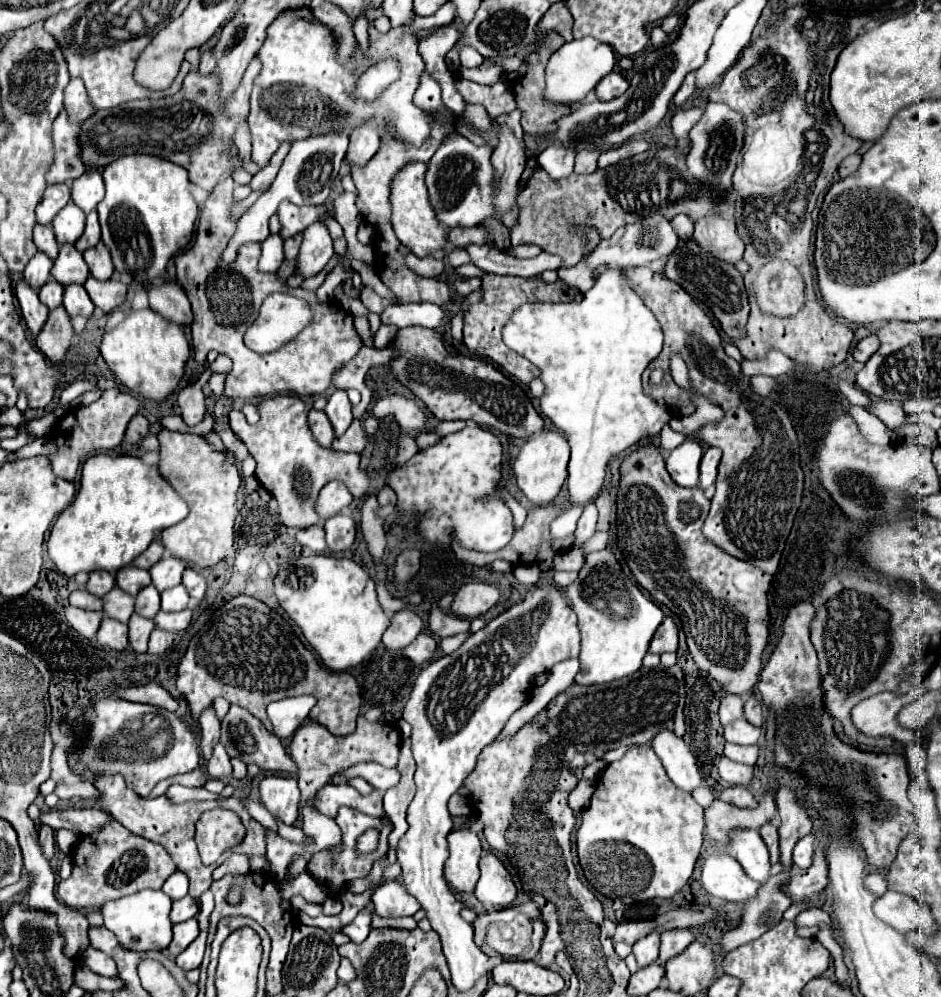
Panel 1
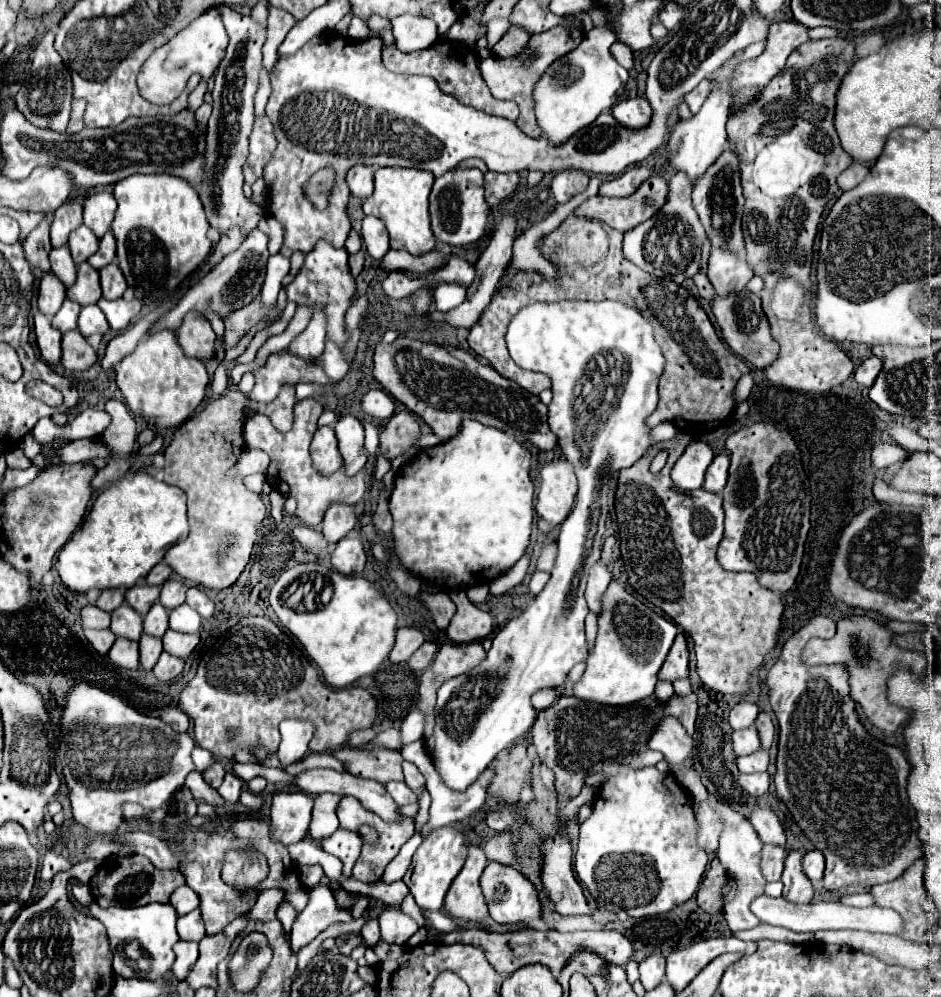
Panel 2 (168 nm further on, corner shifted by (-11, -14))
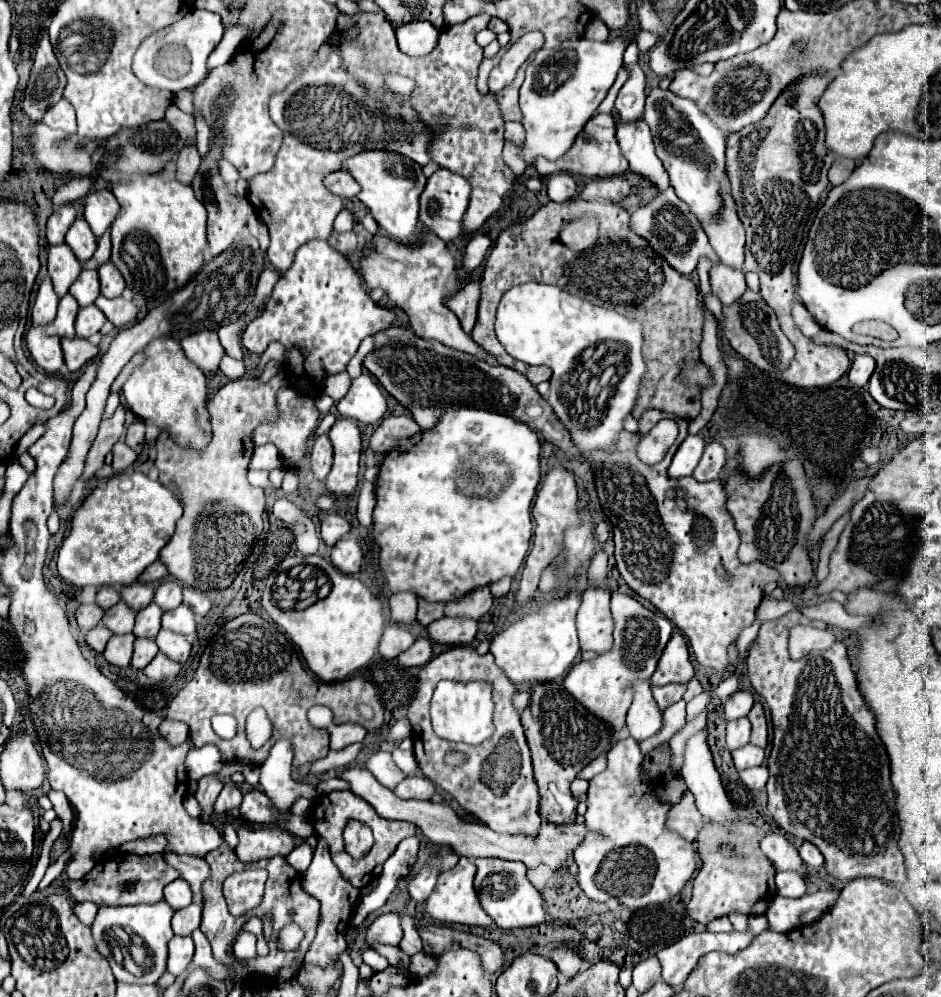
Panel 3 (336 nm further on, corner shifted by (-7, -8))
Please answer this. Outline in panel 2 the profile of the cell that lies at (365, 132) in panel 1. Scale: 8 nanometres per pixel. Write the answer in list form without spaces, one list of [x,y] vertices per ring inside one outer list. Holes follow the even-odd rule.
[[[356,164],[348,170],[346,182],[348,182],[348,188],[354,196],[366,198],[374,190],[374,168],[364,166],[364,164]]]

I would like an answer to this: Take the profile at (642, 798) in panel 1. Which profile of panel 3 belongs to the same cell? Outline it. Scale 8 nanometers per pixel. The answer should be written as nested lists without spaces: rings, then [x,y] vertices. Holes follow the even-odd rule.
[[[626,736],[618,740],[608,752],[606,770],[590,780],[590,788],[586,794],[588,810],[584,814],[584,820],[590,832],[586,840],[576,848],[574,860],[580,870],[578,882],[592,900],[606,902],[608,898],[618,898],[620,904],[628,908],[644,908],[652,904],[662,904],[674,898],[696,870],[696,846],[664,826],[670,804],[662,804],[656,798],[658,786],[640,772],[642,760],[644,760],[644,754],[638,742]]]

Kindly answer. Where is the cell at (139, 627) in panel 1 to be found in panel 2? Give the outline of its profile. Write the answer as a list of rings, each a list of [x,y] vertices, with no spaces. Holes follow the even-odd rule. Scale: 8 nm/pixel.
[[[142,634],[140,638],[140,664],[144,670],[152,670],[162,654],[162,640]]]

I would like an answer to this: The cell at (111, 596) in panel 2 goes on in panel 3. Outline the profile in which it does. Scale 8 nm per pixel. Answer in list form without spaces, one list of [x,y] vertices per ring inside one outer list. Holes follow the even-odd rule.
[[[102,586],[98,590],[98,594],[96,594],[96,604],[100,608],[104,608],[104,610],[112,608],[118,600],[120,600],[120,594],[118,594],[118,590],[114,586]]]

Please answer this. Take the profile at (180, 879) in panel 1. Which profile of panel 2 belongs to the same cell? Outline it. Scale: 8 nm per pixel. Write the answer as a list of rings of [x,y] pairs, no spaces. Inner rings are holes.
[[[180,886],[180,888],[176,888],[176,890],[172,892],[170,904],[176,908],[176,912],[178,912],[180,916],[184,916],[184,914],[192,912],[194,908],[198,908],[200,900],[198,900],[198,894],[196,894],[192,888]]]

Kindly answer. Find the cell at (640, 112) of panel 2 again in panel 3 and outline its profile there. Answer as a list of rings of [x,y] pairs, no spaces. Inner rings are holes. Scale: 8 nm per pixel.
[[[644,120],[616,126],[616,138],[624,158],[630,162],[630,172],[650,182],[658,194],[670,186],[668,172],[664,170],[660,158],[654,152],[654,142],[650,128]]]

